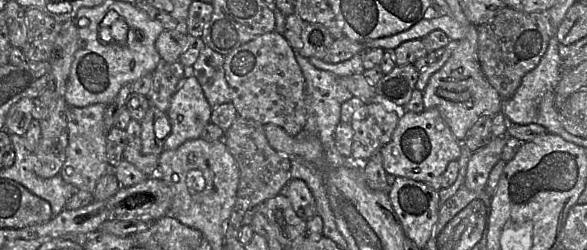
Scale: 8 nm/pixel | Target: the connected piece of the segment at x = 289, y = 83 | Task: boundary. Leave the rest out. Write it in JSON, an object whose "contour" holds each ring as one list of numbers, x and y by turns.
{"contour":[[276,31,263,34,225,56,225,78,238,116,262,125,274,124,296,136,307,121,306,82,295,51]]}

